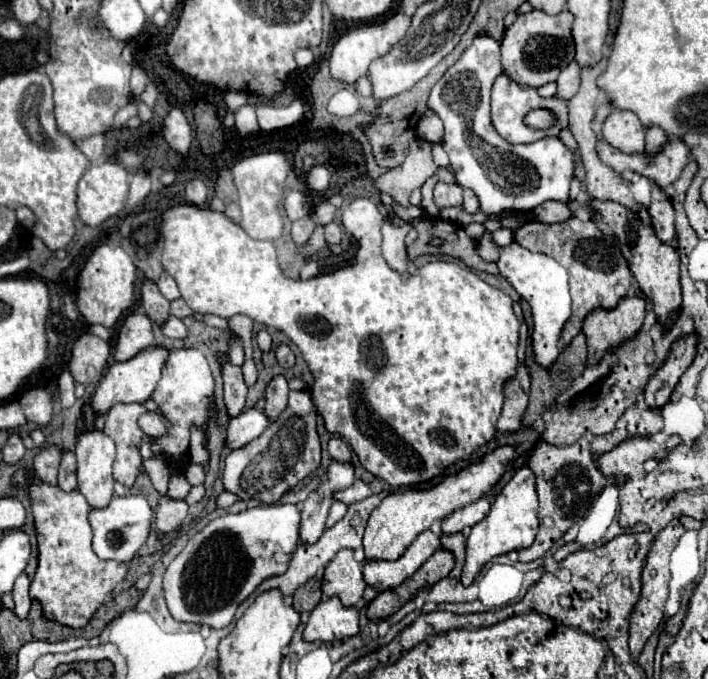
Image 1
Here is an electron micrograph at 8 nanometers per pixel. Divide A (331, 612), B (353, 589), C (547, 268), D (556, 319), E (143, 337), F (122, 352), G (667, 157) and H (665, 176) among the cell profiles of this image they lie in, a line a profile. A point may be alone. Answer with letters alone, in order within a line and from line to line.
A
B
C D
E F
G H

